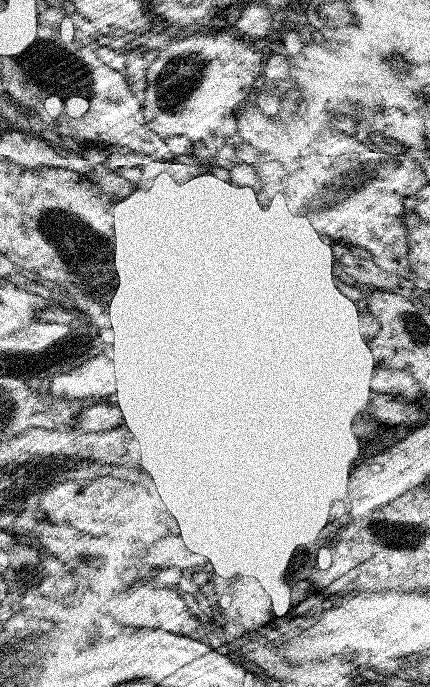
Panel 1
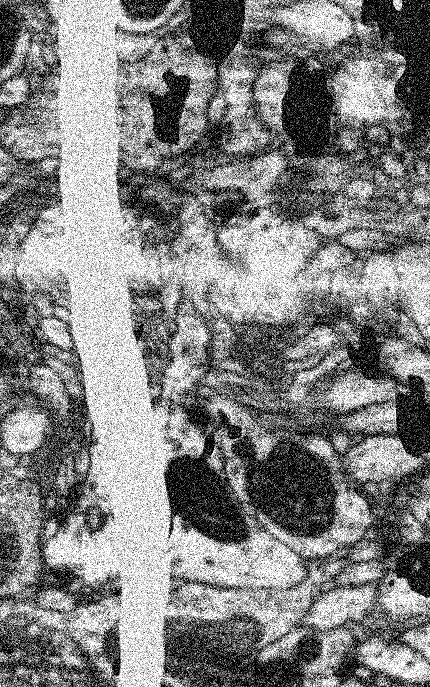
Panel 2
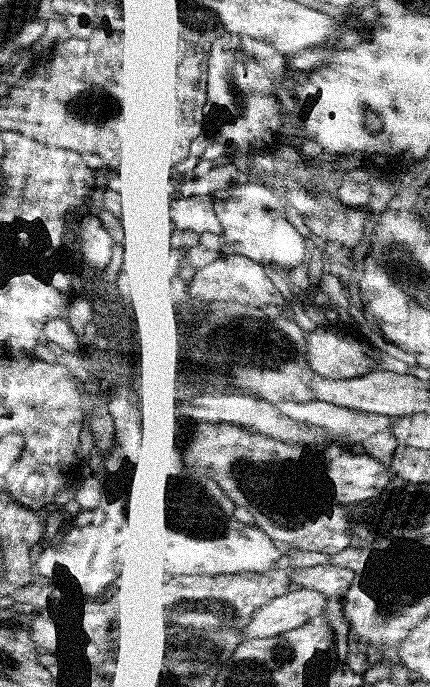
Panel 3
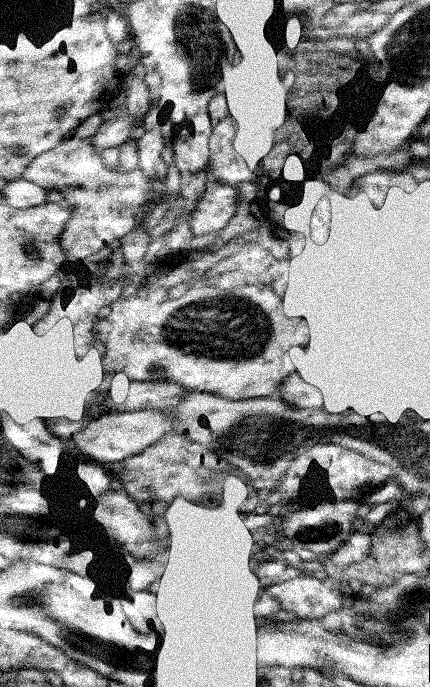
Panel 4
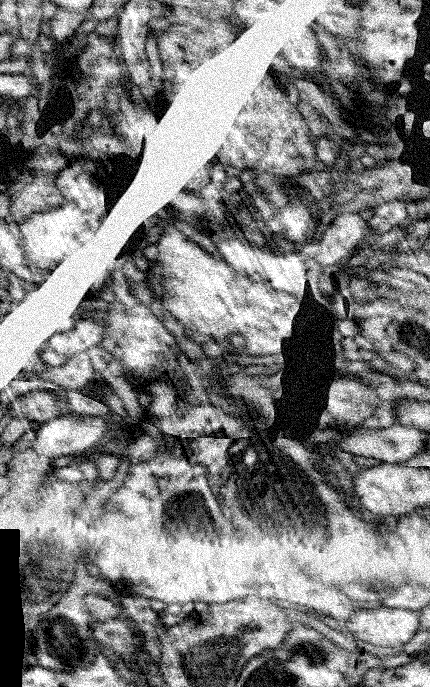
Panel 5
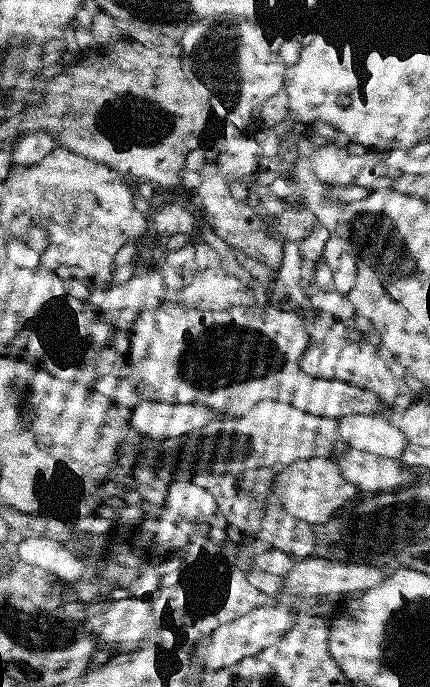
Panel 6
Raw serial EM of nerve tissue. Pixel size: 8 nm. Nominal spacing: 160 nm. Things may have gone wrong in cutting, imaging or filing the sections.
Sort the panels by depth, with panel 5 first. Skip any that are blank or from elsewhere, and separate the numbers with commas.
5, 2, 3, 6, 4, 1

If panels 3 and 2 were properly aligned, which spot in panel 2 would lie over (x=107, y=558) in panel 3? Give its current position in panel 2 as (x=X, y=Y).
(x=108, y=549)

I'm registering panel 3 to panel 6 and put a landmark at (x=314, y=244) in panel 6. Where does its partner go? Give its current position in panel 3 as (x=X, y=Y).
(x=319, y=236)

